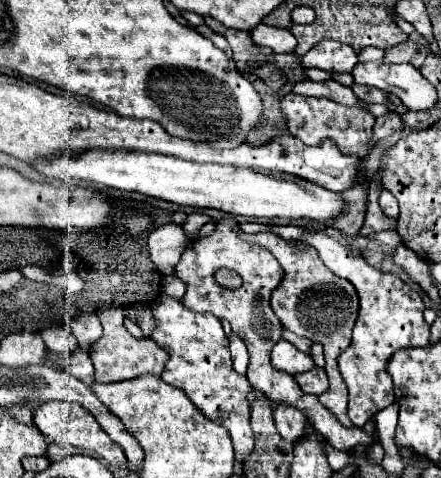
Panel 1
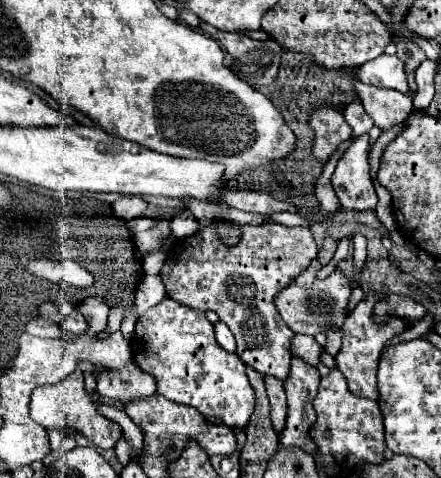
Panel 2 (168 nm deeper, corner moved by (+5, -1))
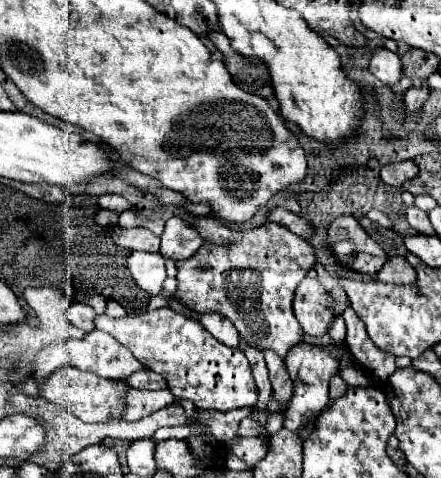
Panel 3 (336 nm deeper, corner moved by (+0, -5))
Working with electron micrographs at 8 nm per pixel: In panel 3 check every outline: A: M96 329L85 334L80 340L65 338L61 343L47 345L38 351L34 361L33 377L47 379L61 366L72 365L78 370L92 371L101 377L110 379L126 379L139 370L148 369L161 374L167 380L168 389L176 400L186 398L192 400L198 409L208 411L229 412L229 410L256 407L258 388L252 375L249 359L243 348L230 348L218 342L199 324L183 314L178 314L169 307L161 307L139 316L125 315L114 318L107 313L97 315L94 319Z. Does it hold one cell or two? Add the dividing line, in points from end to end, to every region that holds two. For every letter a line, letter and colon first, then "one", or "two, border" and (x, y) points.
A: two, border (96, 329), (101, 329), (112, 335), (134, 355), (144, 368)

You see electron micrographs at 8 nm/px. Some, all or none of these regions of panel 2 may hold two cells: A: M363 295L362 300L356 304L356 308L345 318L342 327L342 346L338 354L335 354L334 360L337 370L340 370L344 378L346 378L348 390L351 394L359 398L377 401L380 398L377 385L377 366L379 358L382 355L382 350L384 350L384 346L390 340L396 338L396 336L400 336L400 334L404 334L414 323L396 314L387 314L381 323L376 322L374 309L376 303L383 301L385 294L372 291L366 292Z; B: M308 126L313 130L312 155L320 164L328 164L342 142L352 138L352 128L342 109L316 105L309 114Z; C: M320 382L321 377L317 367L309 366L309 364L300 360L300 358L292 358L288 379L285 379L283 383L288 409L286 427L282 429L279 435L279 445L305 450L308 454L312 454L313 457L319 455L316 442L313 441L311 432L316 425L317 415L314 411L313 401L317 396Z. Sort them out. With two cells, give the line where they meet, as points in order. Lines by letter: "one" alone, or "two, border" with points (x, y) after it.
A: one
B: one
C: one

